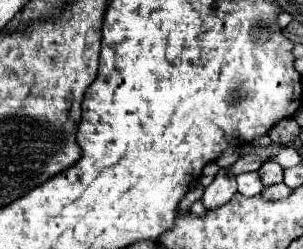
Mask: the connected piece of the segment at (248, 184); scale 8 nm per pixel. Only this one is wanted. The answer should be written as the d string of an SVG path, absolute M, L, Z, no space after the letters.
M242 173L236 177L236 181L238 181L238 193L242 193L246 197L254 197L254 195L262 193L262 189L264 189L258 173Z

